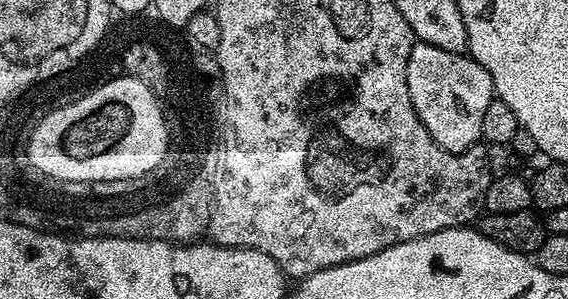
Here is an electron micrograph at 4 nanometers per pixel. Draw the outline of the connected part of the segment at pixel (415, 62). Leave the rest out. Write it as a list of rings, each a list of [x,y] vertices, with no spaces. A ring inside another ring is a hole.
[[[417,41],[411,48],[409,63],[406,65],[406,82],[409,83],[410,101],[422,125],[429,131],[430,137],[450,153],[464,153],[481,139],[481,124],[485,119],[486,108],[495,99],[492,77],[479,63],[468,54],[444,51]]]

